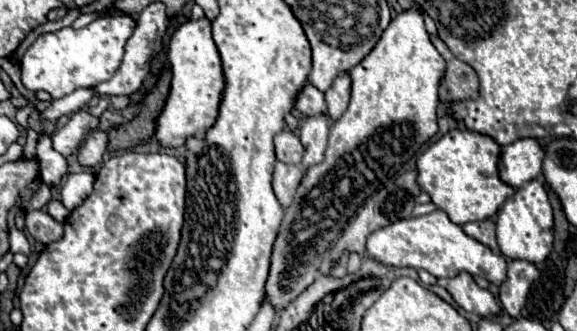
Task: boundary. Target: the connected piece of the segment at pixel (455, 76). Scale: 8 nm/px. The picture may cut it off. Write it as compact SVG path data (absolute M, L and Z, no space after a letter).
M432 37L432 43L436 45L438 53L446 61L446 73L440 83L440 101L456 103L456 101L466 101L466 99L478 99L480 93L478 93L476 71L468 63L458 61L440 37Z

